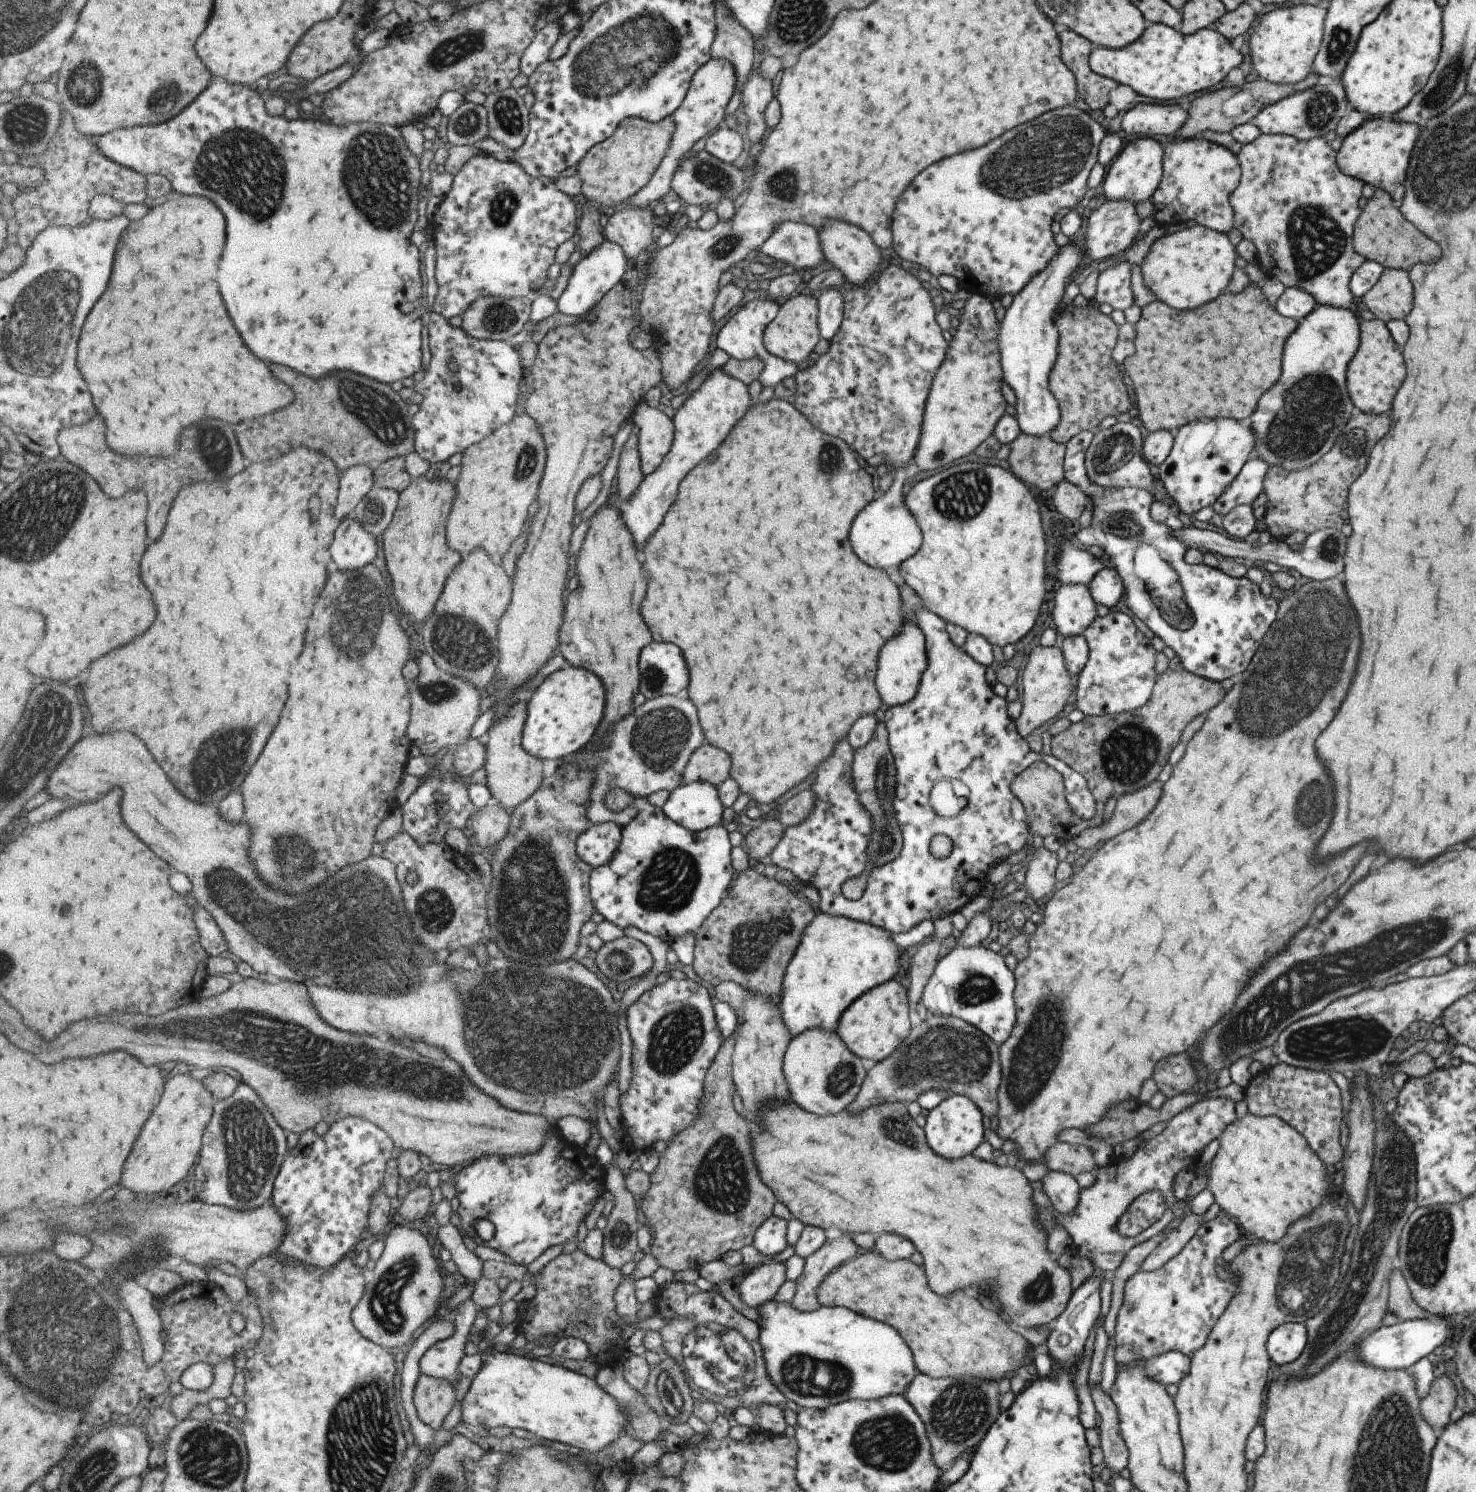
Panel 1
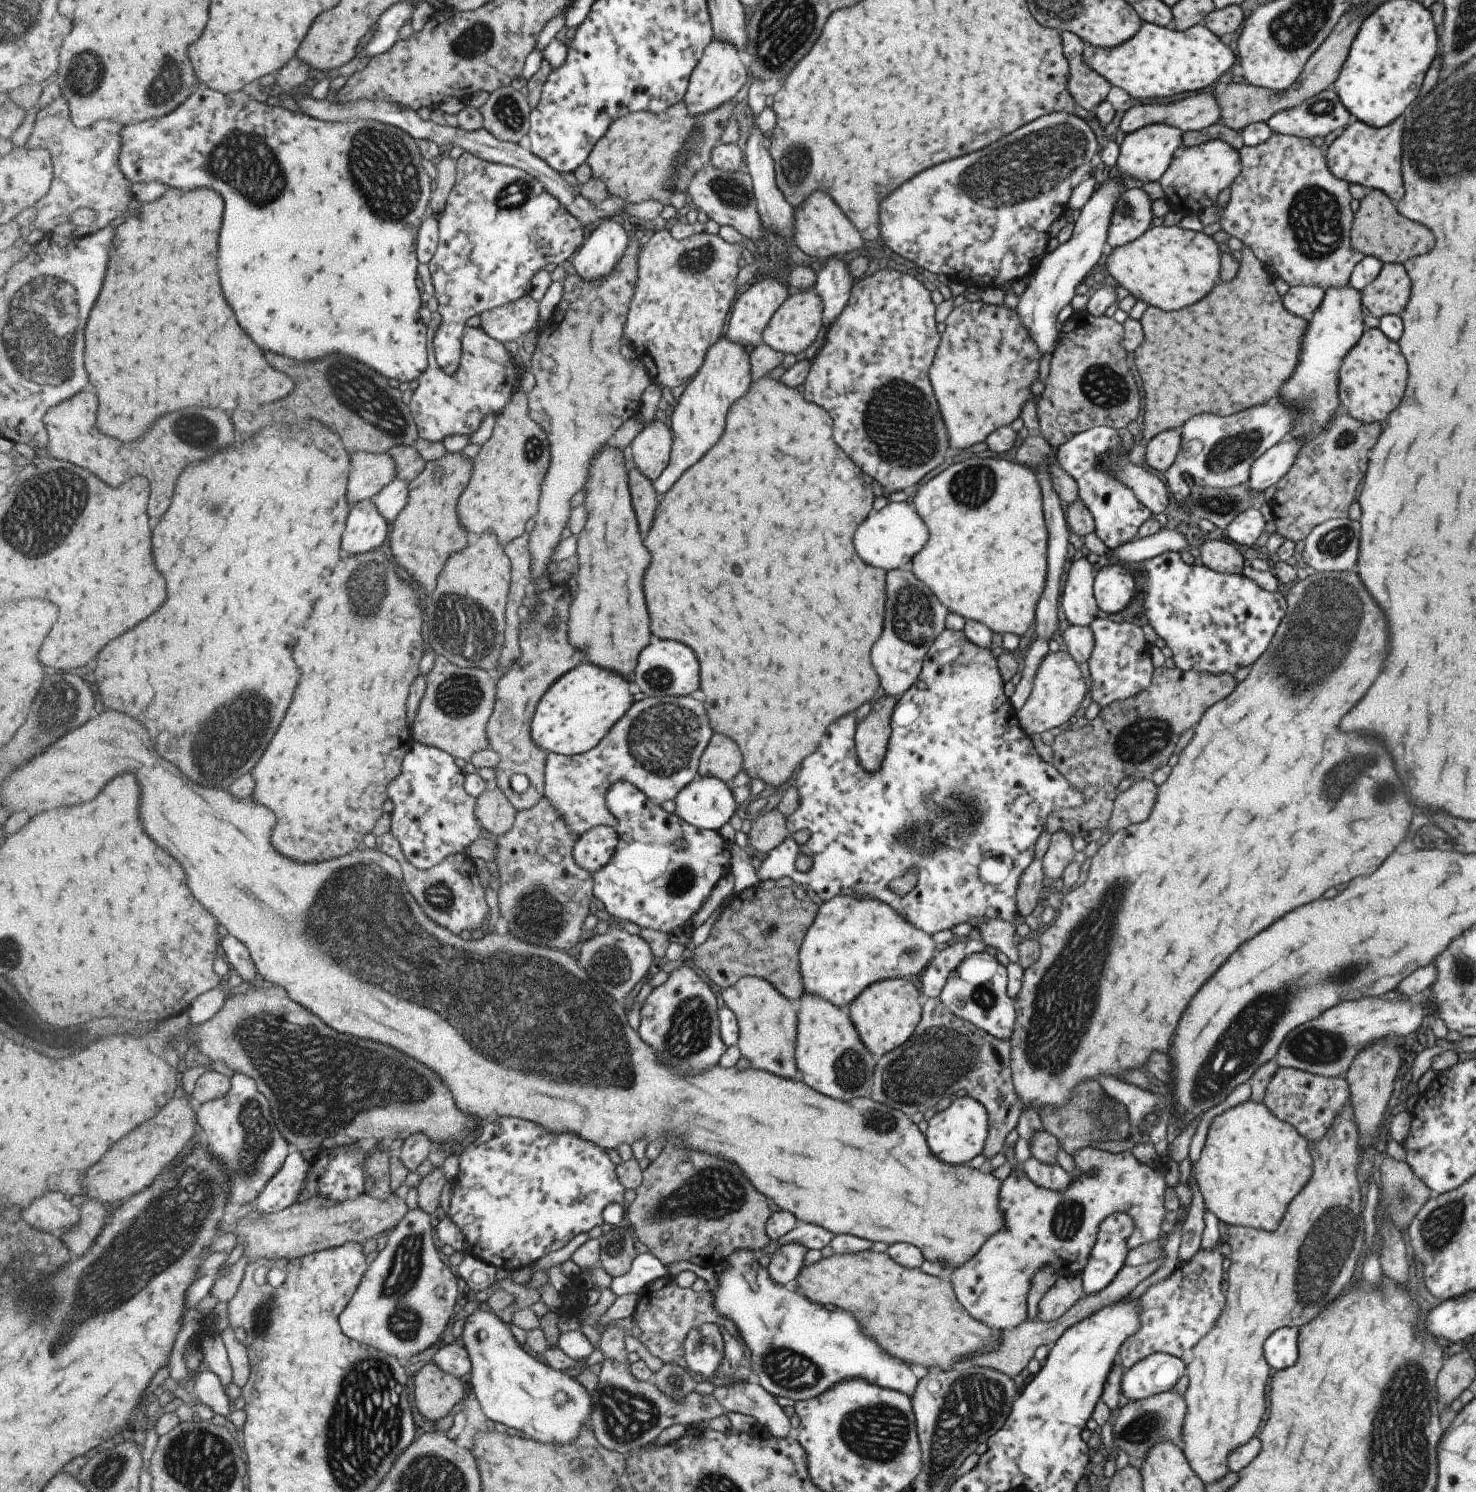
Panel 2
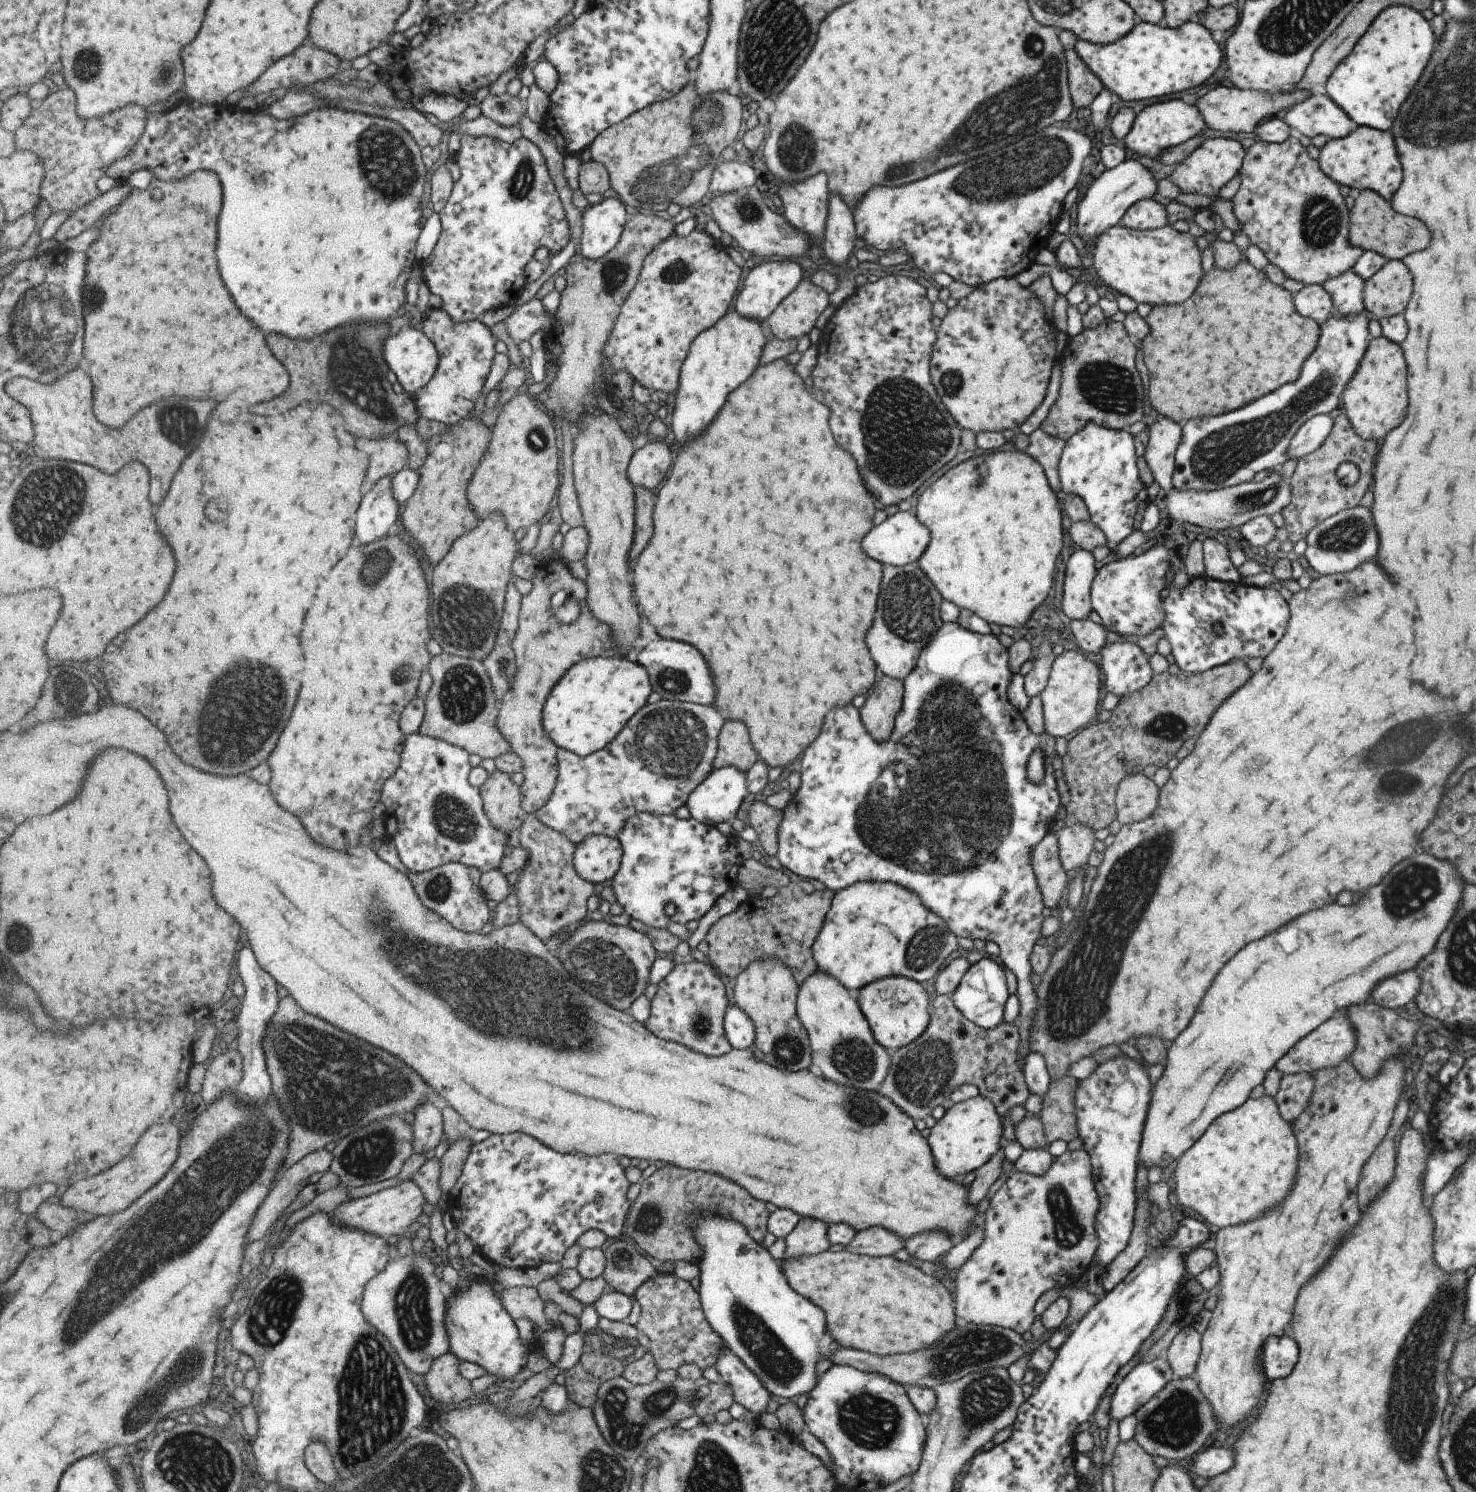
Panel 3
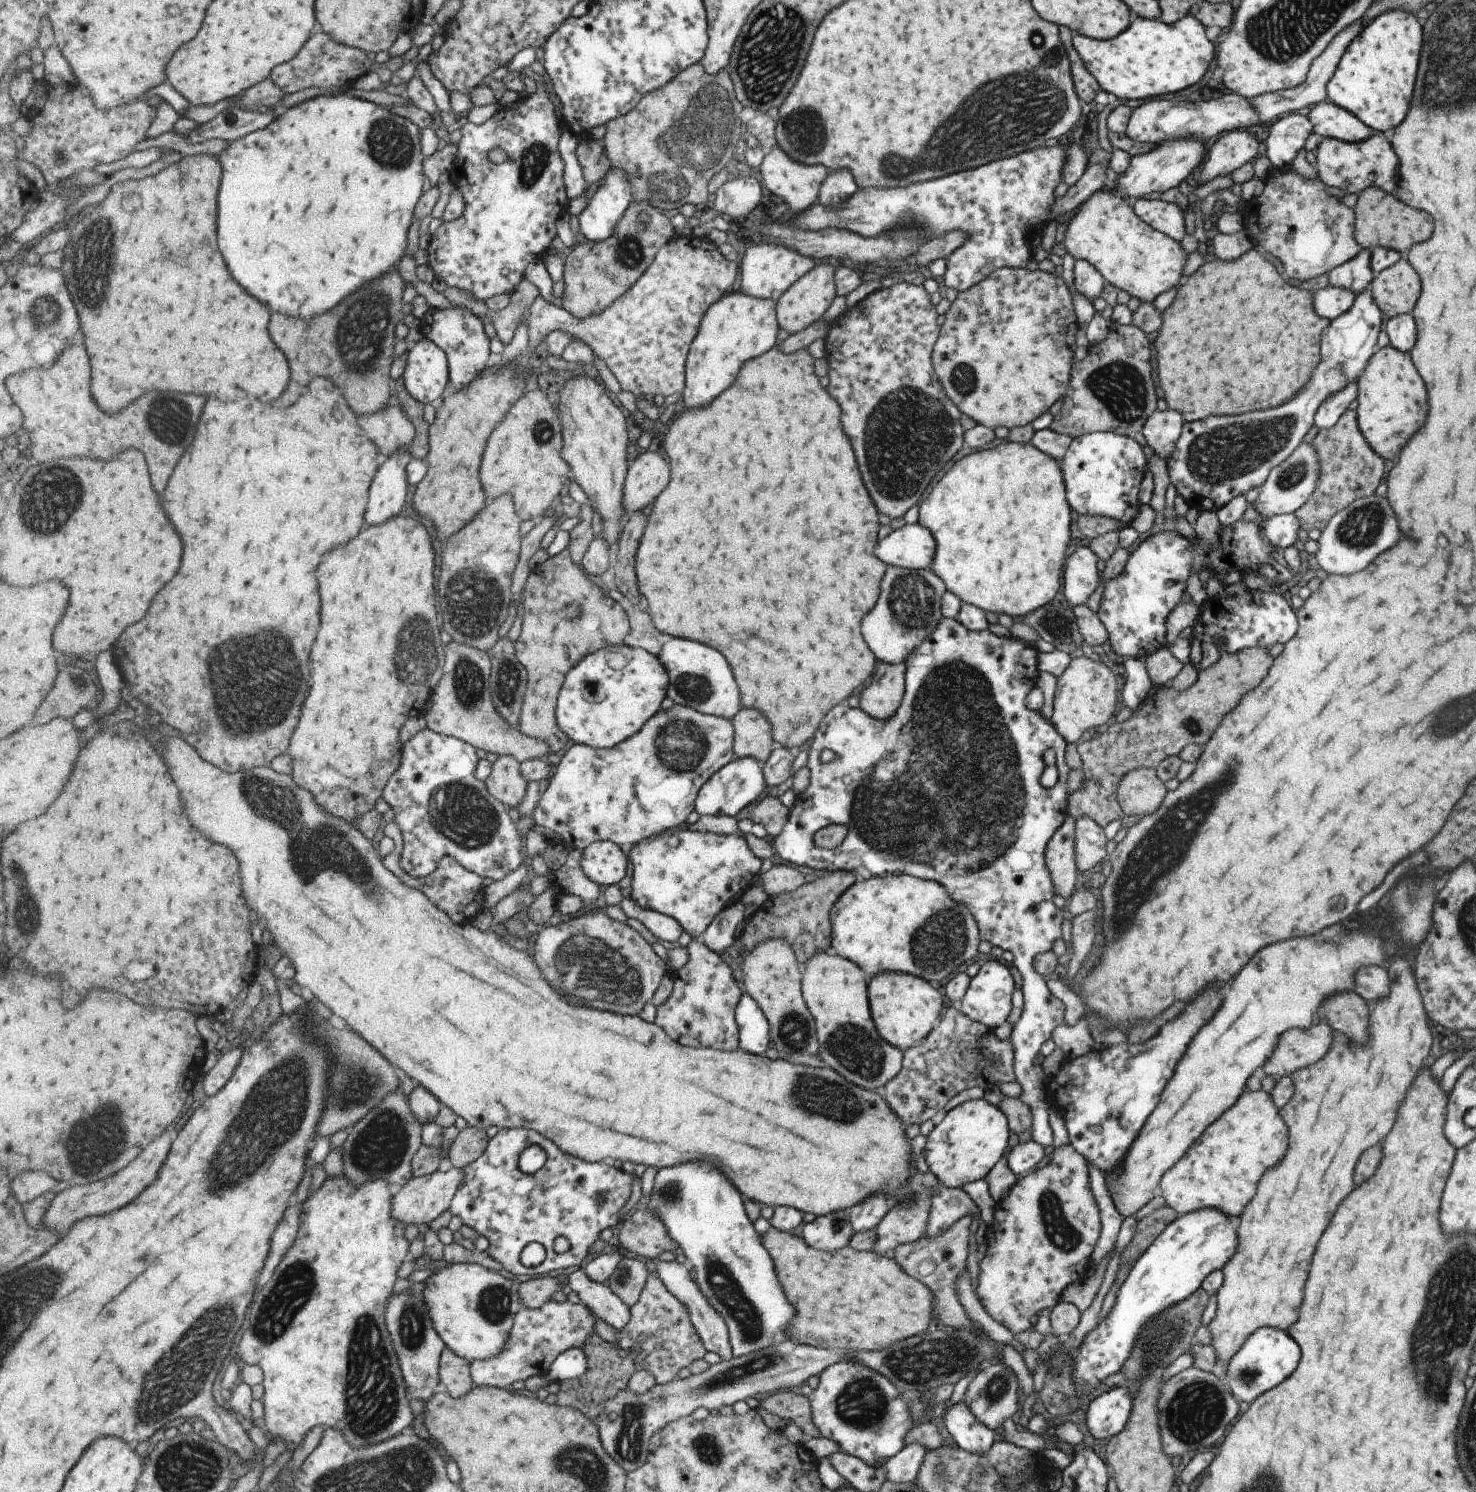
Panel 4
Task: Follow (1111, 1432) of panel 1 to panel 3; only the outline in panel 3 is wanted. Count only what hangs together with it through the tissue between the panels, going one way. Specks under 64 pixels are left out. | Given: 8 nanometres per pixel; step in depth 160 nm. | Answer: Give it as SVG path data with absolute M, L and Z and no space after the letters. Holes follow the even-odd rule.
M1193 1377L1174 1378L1167 1382L1166 1386L1139 1406L1133 1415L1137 1420L1131 1437L1133 1442L1137 1442L1137 1446L1151 1457L1159 1456L1169 1462L1178 1463L1186 1456L1194 1456L1200 1452L1212 1443L1217 1430L1213 1408L1209 1408L1209 1402L1201 1396Z

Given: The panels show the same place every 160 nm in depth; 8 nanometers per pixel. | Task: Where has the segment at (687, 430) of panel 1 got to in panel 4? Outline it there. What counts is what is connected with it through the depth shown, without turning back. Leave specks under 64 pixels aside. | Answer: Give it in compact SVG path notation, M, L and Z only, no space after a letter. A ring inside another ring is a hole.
M733 292L719 300L709 310L693 341L686 364L686 387L683 402L689 408L699 408L713 402L737 380L743 362L764 355L777 345L776 301L753 298L747 293Z

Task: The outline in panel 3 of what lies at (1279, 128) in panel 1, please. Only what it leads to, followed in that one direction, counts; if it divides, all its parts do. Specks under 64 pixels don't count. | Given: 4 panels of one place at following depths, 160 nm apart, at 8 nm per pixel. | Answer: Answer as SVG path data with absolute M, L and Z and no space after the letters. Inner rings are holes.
M1314 89L1309 96L1279 115L1297 136L1309 139L1322 135L1327 139L1341 139L1357 128L1320 89Z

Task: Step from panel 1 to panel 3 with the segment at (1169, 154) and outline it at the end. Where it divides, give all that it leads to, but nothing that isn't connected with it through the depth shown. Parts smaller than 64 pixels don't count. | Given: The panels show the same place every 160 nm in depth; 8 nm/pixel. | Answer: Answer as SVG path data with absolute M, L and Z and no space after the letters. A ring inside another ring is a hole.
M1225 136L1222 138L1207 138L1199 147L1184 160L1175 164L1172 173L1167 180L1175 185L1181 193L1193 193L1206 197L1216 198L1221 187L1238 174L1243 163L1244 141L1240 136Z

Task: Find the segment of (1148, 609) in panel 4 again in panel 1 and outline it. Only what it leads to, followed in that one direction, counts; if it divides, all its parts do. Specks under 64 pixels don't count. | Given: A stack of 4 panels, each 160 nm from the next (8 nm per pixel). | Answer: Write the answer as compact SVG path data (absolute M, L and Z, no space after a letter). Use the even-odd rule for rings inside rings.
M1111 566L1097 572L1088 582L1087 587L1095 604L1102 604L1105 608L1113 608L1124 594L1121 577Z

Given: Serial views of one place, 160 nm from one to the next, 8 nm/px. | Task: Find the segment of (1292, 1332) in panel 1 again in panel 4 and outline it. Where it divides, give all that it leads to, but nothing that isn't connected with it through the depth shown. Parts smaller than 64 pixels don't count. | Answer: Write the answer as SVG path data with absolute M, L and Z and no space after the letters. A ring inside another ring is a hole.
M1271 1327L1257 1328L1251 1336L1247 1336L1241 1348L1235 1352L1229 1360L1223 1379L1229 1388L1232 1397L1241 1404L1247 1405L1251 1400L1259 1396L1259 1392L1267 1392L1269 1388L1283 1382L1297 1366L1299 1362L1299 1348L1283 1330L1275 1330Z

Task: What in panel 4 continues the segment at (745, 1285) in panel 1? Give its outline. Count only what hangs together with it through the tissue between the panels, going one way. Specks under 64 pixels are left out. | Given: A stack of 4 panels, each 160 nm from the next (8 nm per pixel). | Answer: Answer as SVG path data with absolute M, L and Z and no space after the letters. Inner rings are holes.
M837 1210L825 1216L817 1216L803 1226L799 1236L806 1246L821 1252L839 1251L841 1248L848 1247L852 1236L847 1212Z

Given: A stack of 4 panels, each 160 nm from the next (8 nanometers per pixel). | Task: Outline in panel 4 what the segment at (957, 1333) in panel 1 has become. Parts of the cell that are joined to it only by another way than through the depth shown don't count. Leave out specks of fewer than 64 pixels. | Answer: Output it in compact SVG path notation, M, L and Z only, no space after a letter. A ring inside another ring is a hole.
M771 1227L765 1230L761 1240L775 1262L775 1270L787 1298L793 1300L793 1304L797 1304L797 1312L801 1312L801 1316L797 1316L797 1324L794 1322L789 1328L788 1339L795 1343L831 1351L881 1351L899 1340L925 1332L929 1321L933 1319L933 1292L903 1272L891 1256L871 1251L856 1252L850 1247L821 1252L806 1246L800 1236L793 1236L790 1231L779 1232Z

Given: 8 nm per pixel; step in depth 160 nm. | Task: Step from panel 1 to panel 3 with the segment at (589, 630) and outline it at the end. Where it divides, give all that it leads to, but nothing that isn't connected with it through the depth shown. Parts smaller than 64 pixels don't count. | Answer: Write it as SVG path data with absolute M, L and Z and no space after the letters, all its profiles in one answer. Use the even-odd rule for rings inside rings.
M593 410L581 422L581 430L574 436L573 454L575 483L585 527L589 534L589 549L584 566L589 586L589 606L595 618L609 622L613 630L613 653L626 656L639 636L641 616L637 604L631 600L629 584L629 552L636 536L636 487L628 469L636 455L633 437L622 428L617 418L604 410Z

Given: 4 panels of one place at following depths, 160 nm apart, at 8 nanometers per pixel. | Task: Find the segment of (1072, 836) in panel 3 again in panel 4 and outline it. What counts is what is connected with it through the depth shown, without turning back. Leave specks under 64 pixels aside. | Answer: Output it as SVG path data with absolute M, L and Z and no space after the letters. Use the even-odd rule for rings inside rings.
M1079 816L1073 826L1073 858L1077 871L1085 872L1101 863L1107 856L1105 843L1102 828L1087 816Z

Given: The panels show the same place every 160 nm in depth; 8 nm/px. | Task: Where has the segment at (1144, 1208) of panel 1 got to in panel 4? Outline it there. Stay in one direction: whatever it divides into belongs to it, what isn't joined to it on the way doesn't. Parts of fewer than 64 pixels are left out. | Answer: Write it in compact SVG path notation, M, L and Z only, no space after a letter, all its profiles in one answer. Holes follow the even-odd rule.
M1213 982L1211 988L1195 996L1179 1016L1163 1024L1147 1042L1090 1050L1079 1058L1063 1060L1057 1074L1046 1078L1048 1105L1061 1115L1069 1145L1103 1176L1115 1176L1115 1172L1121 1170L1121 1160L1127 1156L1125 1152L1129 1152L1137 1132L1157 1106L1163 1086L1183 1056L1181 1052L1185 1052L1197 1028L1209 1022L1221 1000L1221 988Z

